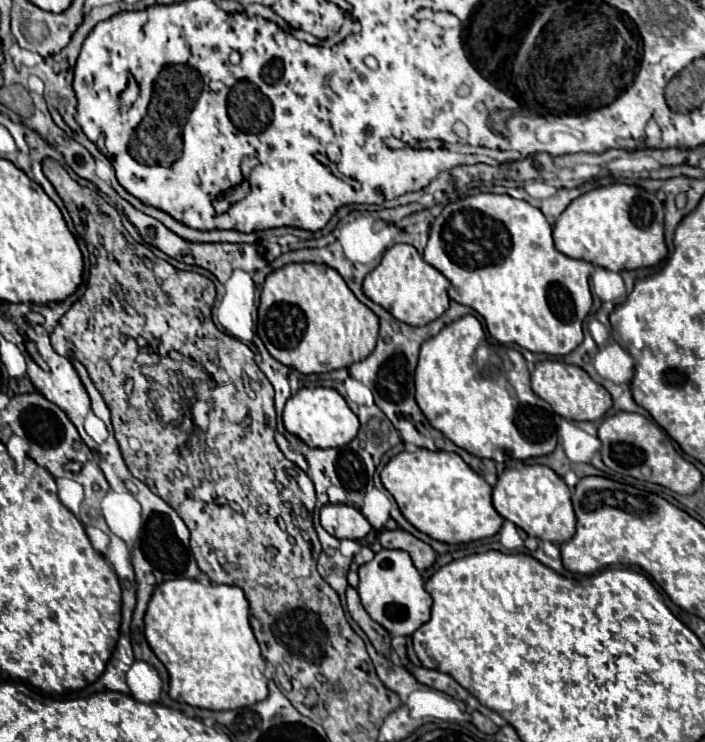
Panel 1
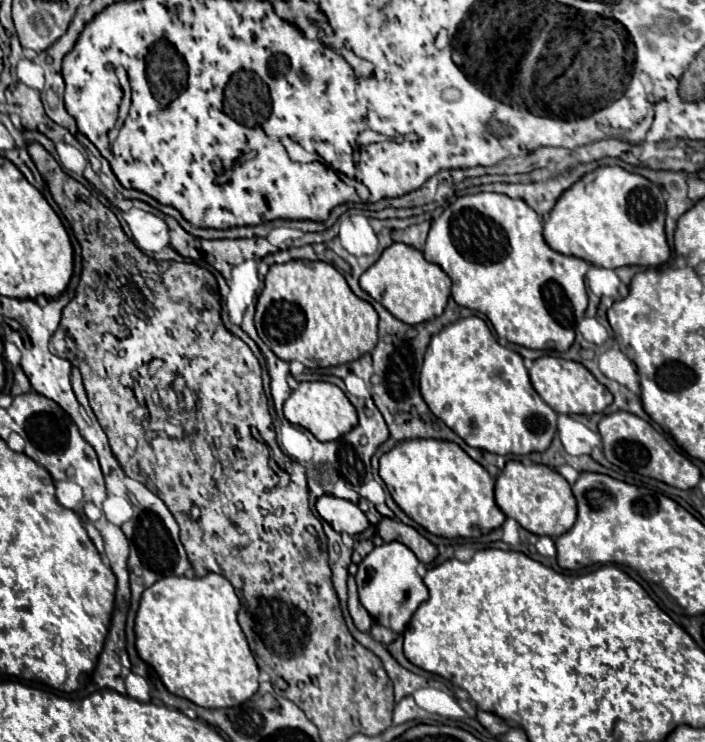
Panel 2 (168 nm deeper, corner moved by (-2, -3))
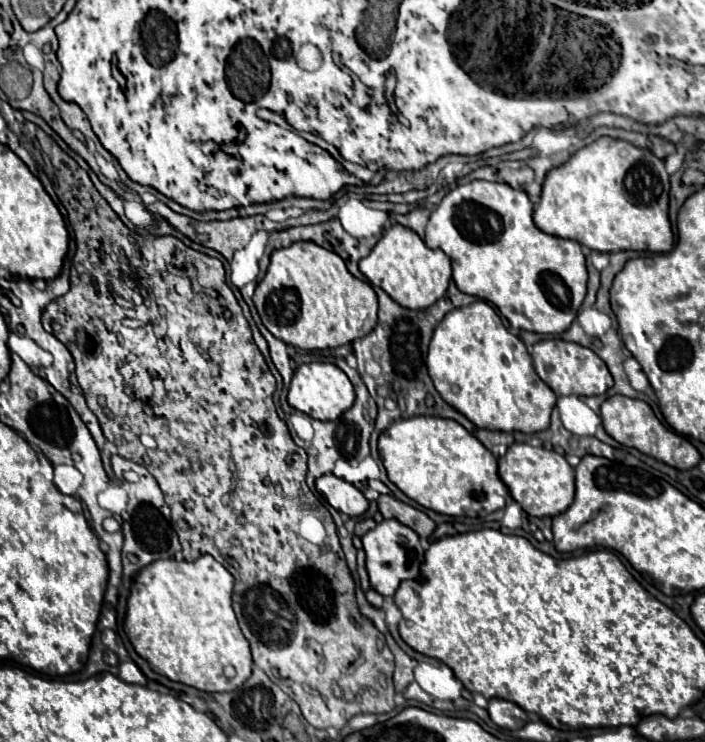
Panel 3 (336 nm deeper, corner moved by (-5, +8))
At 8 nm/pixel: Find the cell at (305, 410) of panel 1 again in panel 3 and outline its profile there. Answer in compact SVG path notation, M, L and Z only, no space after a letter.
M307 363L307 365L299 365L295 369L295 375L289 385L287 401L293 409L297 409L313 419L335 421L347 409L351 409L351 405L355 401L355 391L353 391L353 385L347 379L347 375L339 367L335 367L331 363Z

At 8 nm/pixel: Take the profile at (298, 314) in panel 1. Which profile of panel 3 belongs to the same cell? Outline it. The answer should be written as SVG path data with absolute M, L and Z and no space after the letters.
M311 241L271 253L269 269L257 283L253 301L263 325L277 339L307 351L347 345L377 325L377 295L371 285L355 279L337 253Z

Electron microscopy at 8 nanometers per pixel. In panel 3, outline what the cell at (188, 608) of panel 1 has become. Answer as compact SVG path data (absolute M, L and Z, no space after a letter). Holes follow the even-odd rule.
M211 555L197 561L153 561L141 569L131 585L125 631L133 649L149 661L155 673L199 691L235 691L253 673L251 647L241 633L231 607L233 575ZM233 665L237 675L227 679L223 667Z

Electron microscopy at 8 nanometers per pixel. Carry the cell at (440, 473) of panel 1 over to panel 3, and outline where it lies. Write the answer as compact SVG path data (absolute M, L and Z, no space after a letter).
M411 417L389 425L379 435L379 455L387 477L421 507L451 517L485 517L507 505L507 487L497 473L497 459L465 427L441 417Z

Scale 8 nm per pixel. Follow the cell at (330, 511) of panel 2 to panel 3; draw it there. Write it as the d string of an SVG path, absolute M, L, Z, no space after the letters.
M323 475L315 481L317 493L337 511L349 515L349 517L361 517L367 507L369 501L363 497L363 493L353 487L351 483L335 477L335 475Z

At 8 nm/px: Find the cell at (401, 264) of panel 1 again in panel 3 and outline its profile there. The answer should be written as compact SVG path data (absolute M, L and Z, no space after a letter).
M403 225L389 227L373 251L359 261L359 269L371 285L381 287L393 301L399 301L407 309L431 307L445 295L451 281L451 259L441 249L425 247L421 237Z

